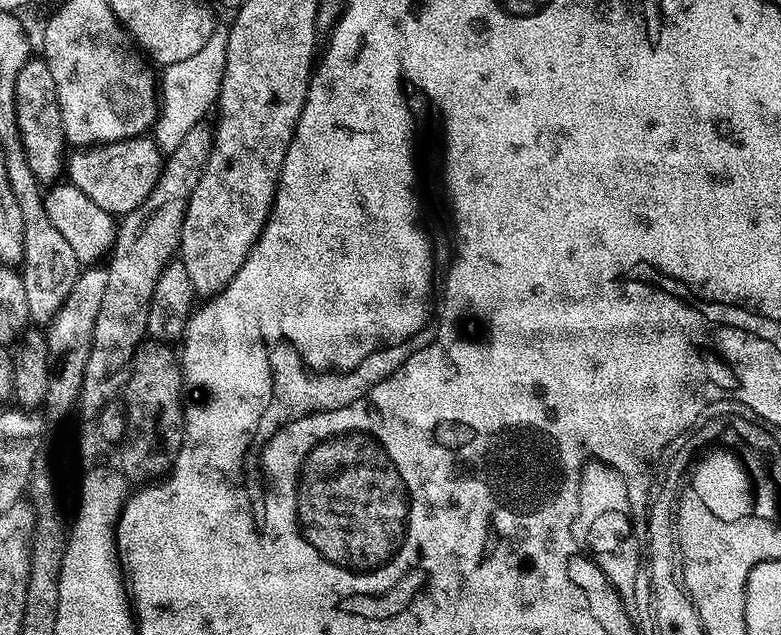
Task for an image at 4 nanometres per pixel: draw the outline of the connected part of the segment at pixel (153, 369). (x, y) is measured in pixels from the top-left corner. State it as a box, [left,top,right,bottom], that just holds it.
[118,340,184,484]

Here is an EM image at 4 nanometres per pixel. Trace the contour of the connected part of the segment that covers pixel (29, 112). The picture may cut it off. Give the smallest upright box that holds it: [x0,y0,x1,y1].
[14,58,66,185]

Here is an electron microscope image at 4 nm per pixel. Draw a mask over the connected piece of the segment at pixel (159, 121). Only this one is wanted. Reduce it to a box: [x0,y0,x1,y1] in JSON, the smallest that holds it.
[154,30,227,149]

